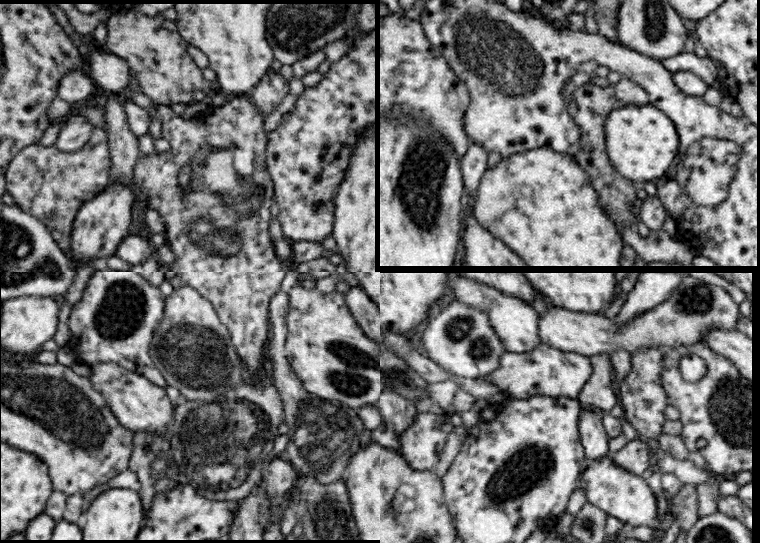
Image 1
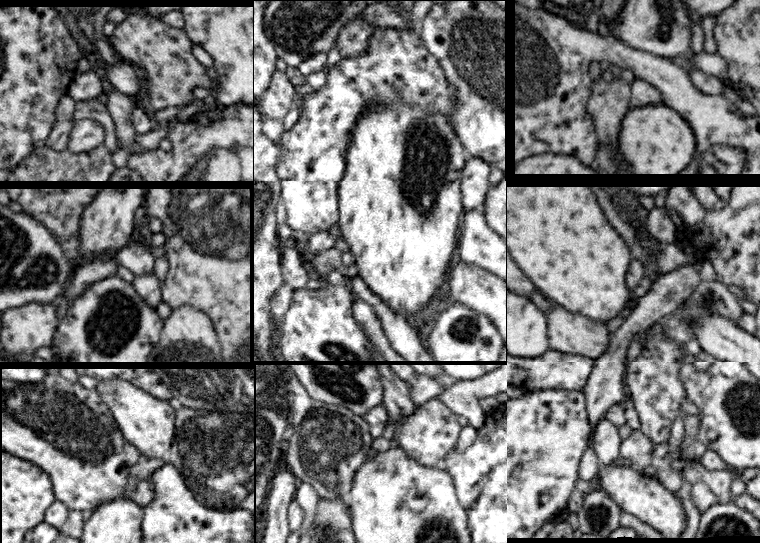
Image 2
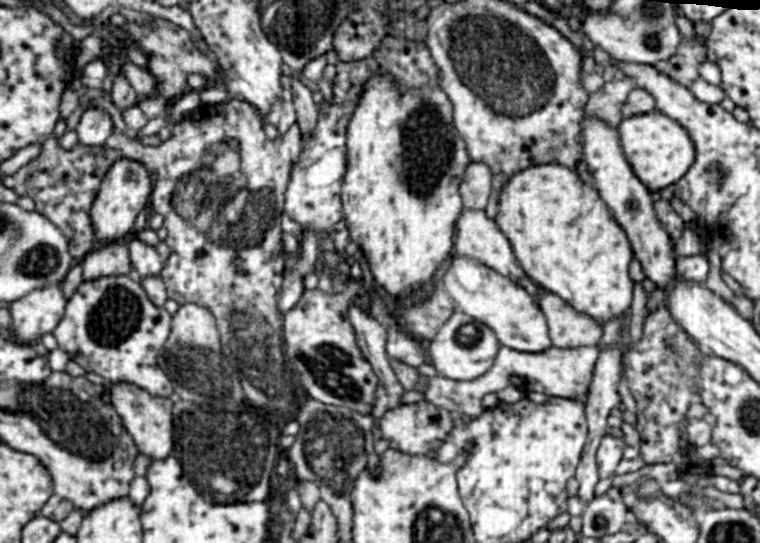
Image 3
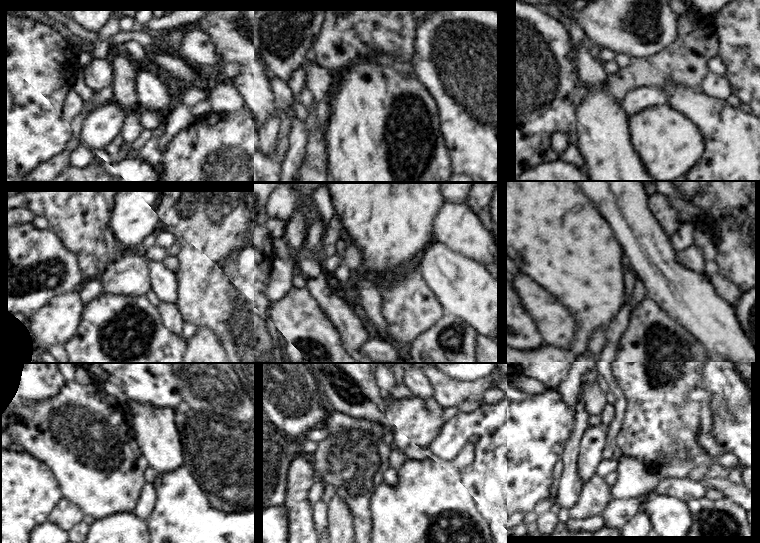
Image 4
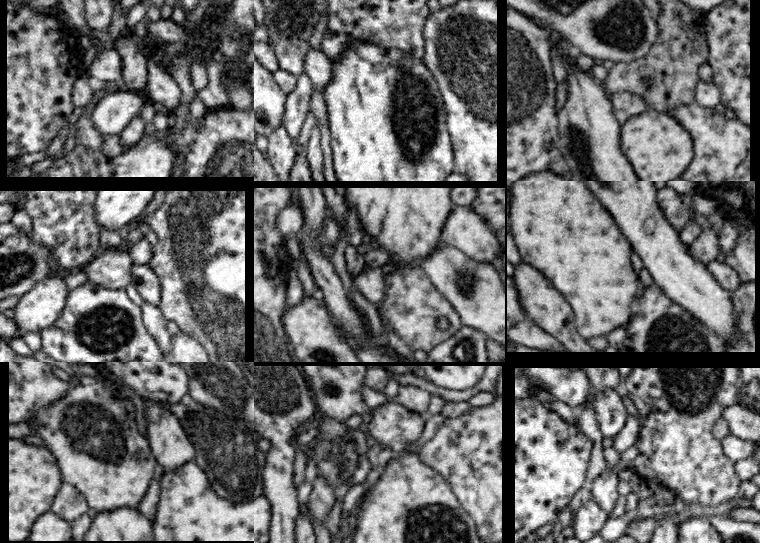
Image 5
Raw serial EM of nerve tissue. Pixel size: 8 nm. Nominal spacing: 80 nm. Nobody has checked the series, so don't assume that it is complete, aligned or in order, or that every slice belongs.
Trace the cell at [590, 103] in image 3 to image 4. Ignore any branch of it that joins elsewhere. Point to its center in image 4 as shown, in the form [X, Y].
[685, 62]

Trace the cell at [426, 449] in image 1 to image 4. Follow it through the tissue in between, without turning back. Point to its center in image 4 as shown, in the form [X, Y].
[410, 423]

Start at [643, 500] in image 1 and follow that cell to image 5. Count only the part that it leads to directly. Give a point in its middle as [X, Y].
[699, 542]

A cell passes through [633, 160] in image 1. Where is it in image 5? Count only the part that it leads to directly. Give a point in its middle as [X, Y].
[658, 147]

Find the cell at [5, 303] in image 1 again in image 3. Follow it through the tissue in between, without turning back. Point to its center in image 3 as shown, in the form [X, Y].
[38, 314]

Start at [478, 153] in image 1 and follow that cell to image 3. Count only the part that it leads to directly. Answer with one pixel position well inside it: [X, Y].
[475, 188]

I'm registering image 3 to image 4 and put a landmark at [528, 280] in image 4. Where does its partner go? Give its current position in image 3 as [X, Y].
[539, 285]

